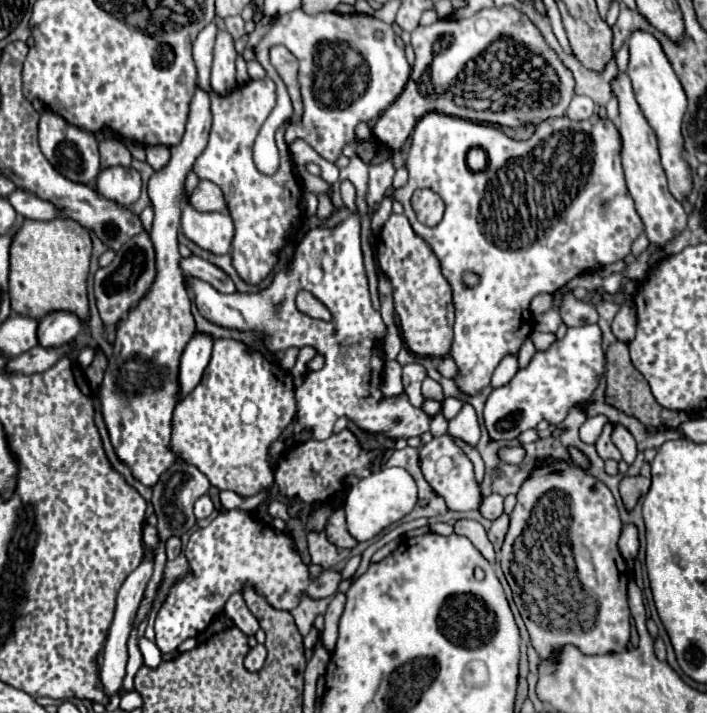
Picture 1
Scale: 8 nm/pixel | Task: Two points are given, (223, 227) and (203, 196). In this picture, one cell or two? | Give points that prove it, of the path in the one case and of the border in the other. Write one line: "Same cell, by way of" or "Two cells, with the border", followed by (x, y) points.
Two cells, with the border (188, 200), (197, 210), (202, 210), (203, 212), (224, 213), (224, 211), (227, 211)

